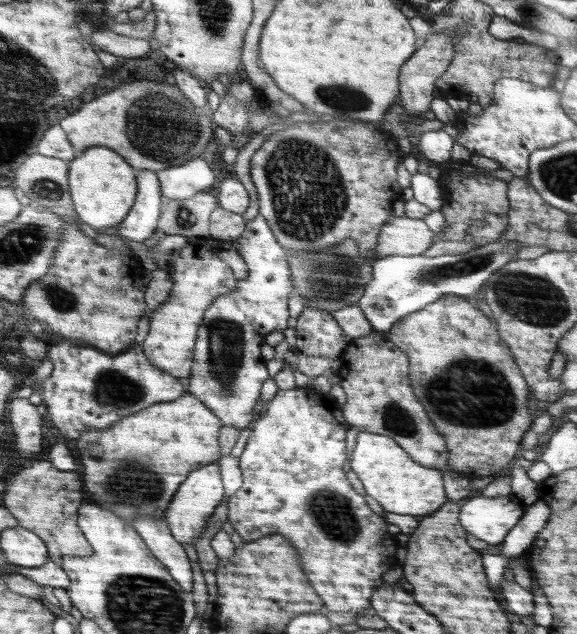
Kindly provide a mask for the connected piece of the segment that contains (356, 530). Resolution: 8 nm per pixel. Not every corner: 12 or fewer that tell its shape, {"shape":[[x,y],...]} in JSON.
{"shape":[[277,390],[227,520],[365,614],[397,536],[345,477],[329,395]]}

